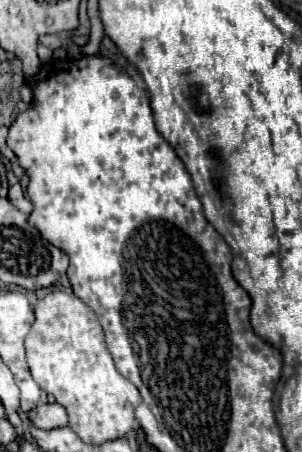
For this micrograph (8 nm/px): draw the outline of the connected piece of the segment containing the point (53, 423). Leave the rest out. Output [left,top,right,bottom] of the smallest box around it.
[30,403,68,429]

